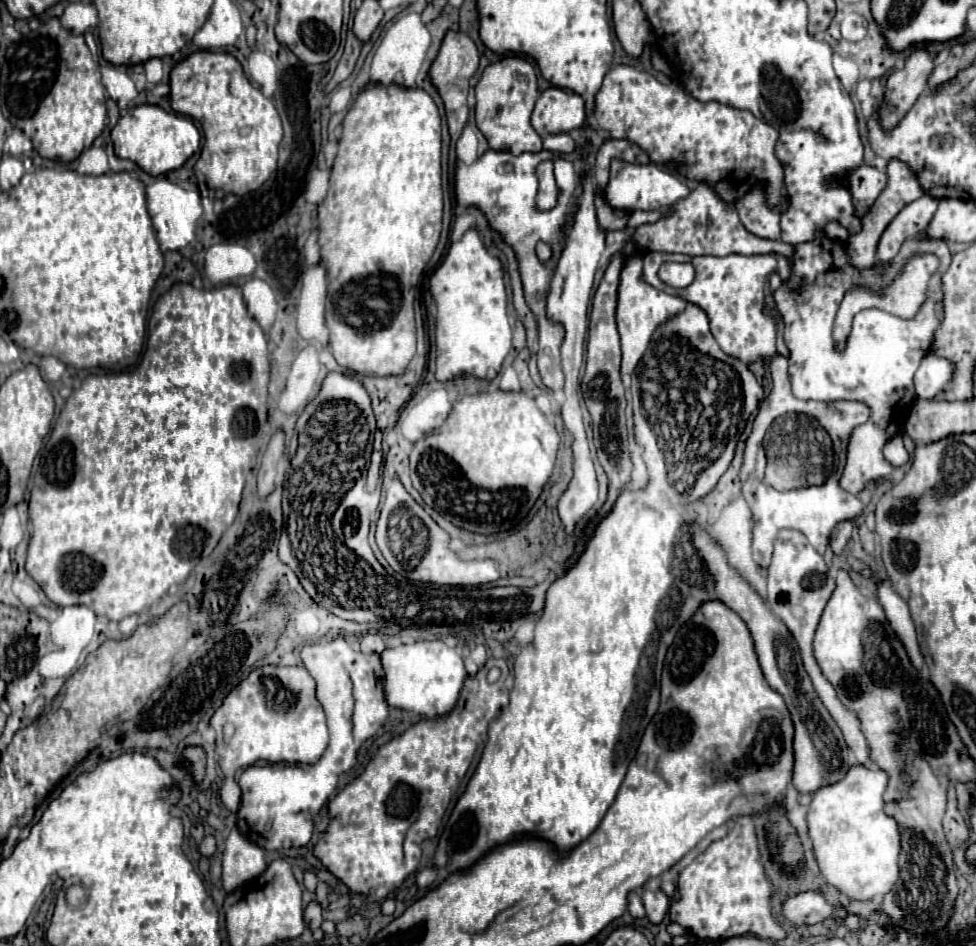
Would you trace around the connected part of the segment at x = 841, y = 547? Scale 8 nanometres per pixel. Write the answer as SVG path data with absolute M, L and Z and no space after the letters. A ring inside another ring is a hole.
M841 522L841 524L837 524L833 528L833 532L831 532L831 550L833 550L835 556L845 552L845 548L847 548L847 544L851 540L851 532L853 532L851 522Z

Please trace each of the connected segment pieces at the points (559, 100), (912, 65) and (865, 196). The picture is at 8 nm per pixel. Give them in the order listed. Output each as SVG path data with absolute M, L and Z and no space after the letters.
M551 86L541 92L531 122L541 138L579 128L585 122L583 98L575 92Z
M913 50L905 68L887 78L883 102L879 106L879 124L883 130L893 130L899 120L911 110L915 100L927 88L927 78L933 70L933 56L927 50Z
M863 164L857 170L847 174L847 182L851 184L851 196L853 196L857 214L863 216L873 206L877 196L885 190L887 174L873 166Z

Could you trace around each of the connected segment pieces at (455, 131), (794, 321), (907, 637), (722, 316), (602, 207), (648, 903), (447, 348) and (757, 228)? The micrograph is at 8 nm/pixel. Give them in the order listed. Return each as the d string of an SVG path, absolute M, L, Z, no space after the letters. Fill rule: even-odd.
M449 30L443 38L443 44L439 48L437 58L433 60L433 64L429 68L429 78L431 78L431 84L437 88L439 96L443 98L443 104L445 104L447 124L449 124L449 134L451 134L451 146L457 142L457 138L459 138L459 134L461 134L461 130L467 122L467 114L469 114L469 108L467 108L469 78L477 72L477 68L479 68L479 52L477 52L475 42L463 32Z
M819 232L813 242L795 246L793 274L775 292L777 310L785 320L785 344L791 350L789 378L793 394L801 400L821 400L821 402L861 400L871 408L871 420L865 426L855 428L851 434L847 464L841 476L841 486L847 492L855 494L863 490L867 482L883 480L893 470L893 466L883 456L883 446L899 430L897 416L901 414L903 422L915 400L913 376L921 360L933 350L935 330L939 330L935 304L939 298L943 300L941 276L947 272L949 264L951 254L945 240L915 240L915 238L905 240L897 258L893 258L887 264L877 262L873 268L867 270L855 270L849 264L849 256L843 244L829 240L823 232ZM915 254L935 254L941 260L939 274L935 274L929 284L931 292L929 302L921 308L921 312L913 320L891 316L879 308L867 308L857 312L853 332L847 340L847 348L845 352L837 352L831 330L843 294L851 290L851 286L855 284L871 286L871 290L883 290L883 286L889 286L901 274L903 266Z
M885 584L879 586L877 600L879 600L879 604L883 606L883 610L887 614L887 620L891 622L891 628L897 632L897 636L905 644L905 650L907 650L913 666L917 670L921 670L923 656L919 652L919 644L917 644L917 636L915 636L915 626L913 626L907 602L891 586L885 586Z
M647 252L643 256L643 278L657 290L667 294L681 296L683 300L705 310L711 326L711 334L727 356L733 356L745 364L763 360L767 366L775 358L775 322L771 316L763 314L763 298L769 276L775 272L775 256L741 256L729 254L725 258L717 256L679 256L679 254L661 254ZM663 262L691 262L695 268L695 280L681 290L675 290L659 280L657 272Z
M597 192L597 196L595 196L595 208L597 208L597 222L599 222L601 230L605 230L605 232L623 230L627 226L629 212L627 210L615 210L615 208L607 206L601 192Z
M645 890L643 894L643 904L645 904L645 910L647 910L647 918L651 924L661 924L667 910L669 910L669 898L657 890L657 892L651 892L651 890Z
M467 230L461 240L449 246L443 262L429 278L429 290L437 306L435 378L439 382L457 376L493 380L511 350L511 324L501 262L485 250L477 230Z
M751 190L745 194L737 204L737 214L743 222L743 226L759 236L759 238L769 238L769 240L779 240L781 230L779 230L779 214L771 212L769 206L765 204L765 196L759 190Z

